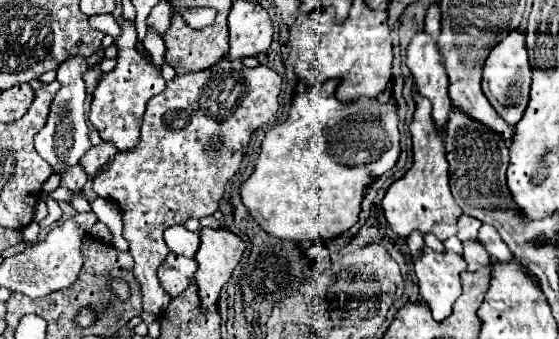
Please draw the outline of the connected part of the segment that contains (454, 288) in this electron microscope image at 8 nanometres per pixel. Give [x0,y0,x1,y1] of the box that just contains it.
[414,246,466,320]

